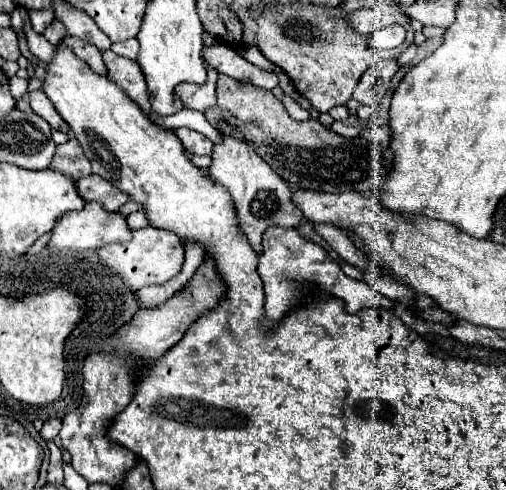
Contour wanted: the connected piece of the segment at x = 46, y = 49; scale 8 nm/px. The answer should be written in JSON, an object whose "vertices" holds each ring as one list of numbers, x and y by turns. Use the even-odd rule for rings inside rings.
{"vertices":[[30,20,24,22,24,32,26,32,27,46,31,54,45,62,50,62,54,57,55,46,43,35,39,35,34,31]]}

